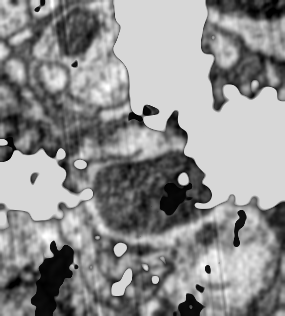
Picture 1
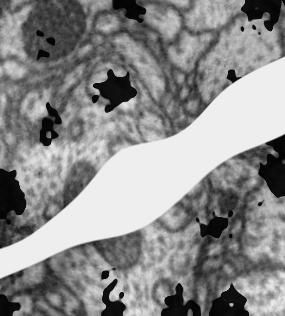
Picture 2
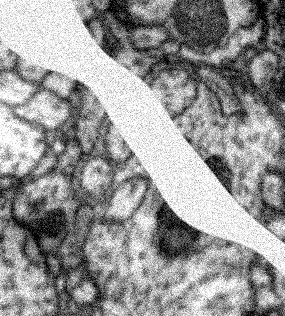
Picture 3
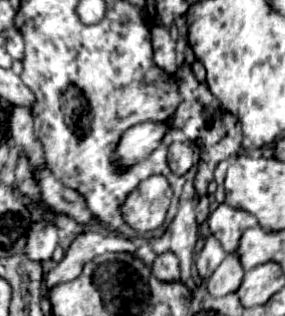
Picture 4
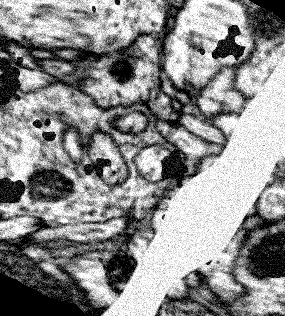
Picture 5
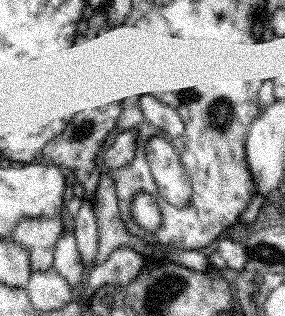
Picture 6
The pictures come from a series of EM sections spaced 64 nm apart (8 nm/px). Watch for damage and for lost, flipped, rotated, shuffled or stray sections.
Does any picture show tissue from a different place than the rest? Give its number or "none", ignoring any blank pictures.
1

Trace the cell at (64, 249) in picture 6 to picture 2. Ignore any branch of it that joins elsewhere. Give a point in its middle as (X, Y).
(167, 20)

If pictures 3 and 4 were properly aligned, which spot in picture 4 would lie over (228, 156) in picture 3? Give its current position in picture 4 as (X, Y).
(68, 147)

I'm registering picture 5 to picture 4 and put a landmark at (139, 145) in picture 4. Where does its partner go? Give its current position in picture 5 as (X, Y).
(105, 148)

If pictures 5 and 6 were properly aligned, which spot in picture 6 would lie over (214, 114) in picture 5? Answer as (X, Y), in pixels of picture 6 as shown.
(65, 239)

